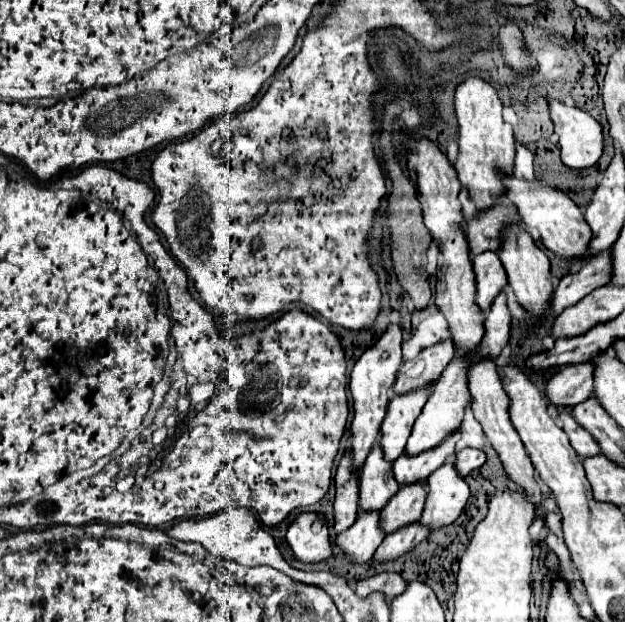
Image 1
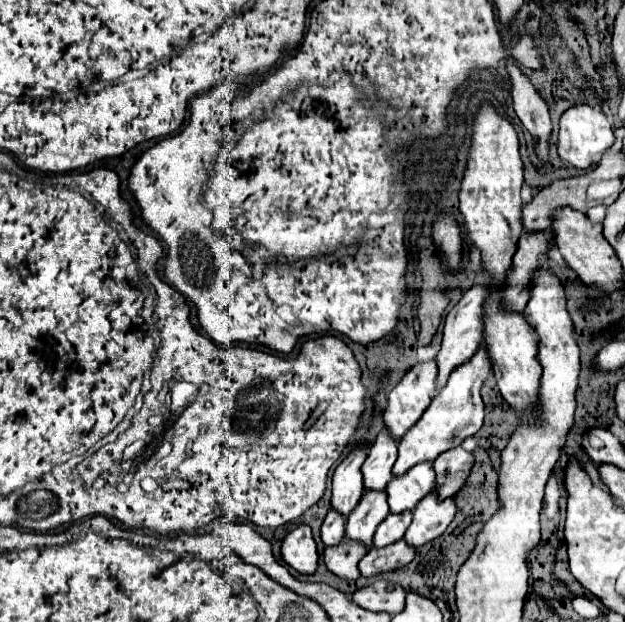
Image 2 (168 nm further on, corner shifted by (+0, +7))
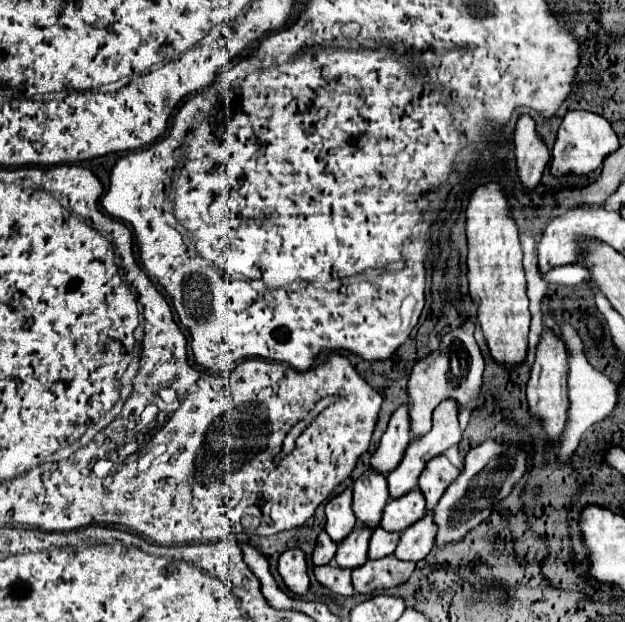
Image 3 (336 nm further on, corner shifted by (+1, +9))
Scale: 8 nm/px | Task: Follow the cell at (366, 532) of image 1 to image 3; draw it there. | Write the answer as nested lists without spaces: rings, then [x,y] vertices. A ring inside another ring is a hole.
[[[326,564],[326,566],[316,566],[314,568],[314,576],[316,576],[316,580],[322,584],[322,586],[326,586],[326,588],[330,588],[332,592],[336,592],[336,594],[344,594],[344,596],[352,596],[354,594],[354,588],[352,588],[352,570],[348,570],[348,568],[332,568],[330,564]]]

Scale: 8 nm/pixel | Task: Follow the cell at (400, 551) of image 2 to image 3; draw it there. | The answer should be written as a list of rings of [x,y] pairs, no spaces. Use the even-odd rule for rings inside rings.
[[[390,554],[378,560],[368,560],[364,566],[352,570],[352,584],[354,590],[362,594],[368,594],[376,588],[392,588],[406,582],[414,568],[414,562],[404,562]]]

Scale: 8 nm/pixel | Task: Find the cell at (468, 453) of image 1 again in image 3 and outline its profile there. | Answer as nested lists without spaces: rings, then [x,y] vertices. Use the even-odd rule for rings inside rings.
[[[444,454],[432,458],[426,464],[424,472],[420,474],[418,486],[422,488],[422,492],[426,496],[428,510],[434,510],[434,506],[438,504],[438,500],[446,492],[448,484],[452,484],[458,476],[460,476],[460,468],[454,466],[454,464],[450,464],[450,460]]]

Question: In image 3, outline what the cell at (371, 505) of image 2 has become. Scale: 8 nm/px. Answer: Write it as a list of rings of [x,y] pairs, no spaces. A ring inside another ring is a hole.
[[[354,526],[354,530],[338,544],[338,552],[336,552],[336,564],[340,568],[358,568],[360,564],[364,564],[368,560],[368,542],[372,536],[372,528],[370,526]]]

